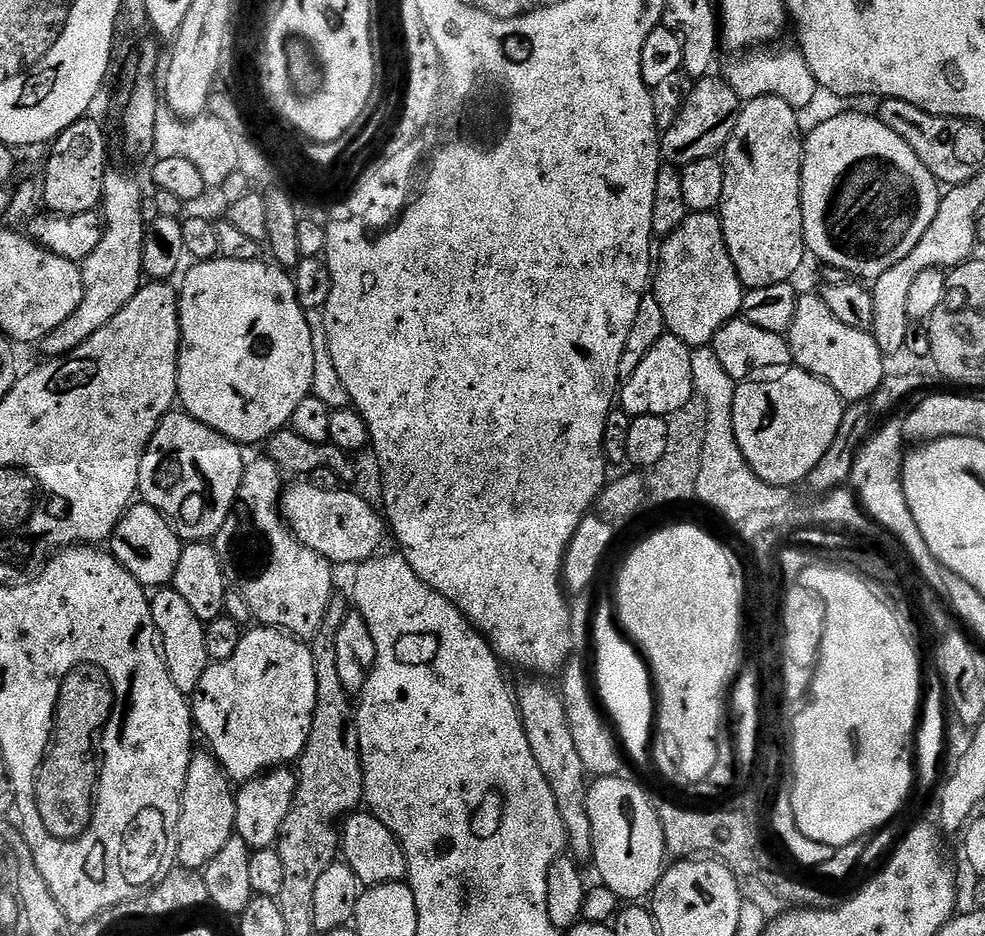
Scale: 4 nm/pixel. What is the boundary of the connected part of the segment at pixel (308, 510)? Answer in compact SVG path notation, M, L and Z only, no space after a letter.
M292 482L285 487L282 497L282 515L288 522L288 527L307 548L314 550L323 560L333 566L352 564L359 566L365 560L372 559L381 551L386 536L386 520L383 515L368 500L363 500L356 492L341 490L318 490L311 482Z

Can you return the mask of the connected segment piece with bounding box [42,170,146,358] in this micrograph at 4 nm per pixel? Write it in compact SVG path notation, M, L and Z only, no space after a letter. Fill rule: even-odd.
M109 170L104 174L104 199L102 201L102 219L104 221L104 233L102 242L94 246L94 254L82 262L80 273L84 283L84 297L82 306L58 326L50 335L44 337L42 347L44 356L55 358L65 356L73 352L82 342L89 340L138 290L145 279L143 268L143 246L146 221L142 214L142 202L145 197L140 193L140 184L132 176L124 172Z

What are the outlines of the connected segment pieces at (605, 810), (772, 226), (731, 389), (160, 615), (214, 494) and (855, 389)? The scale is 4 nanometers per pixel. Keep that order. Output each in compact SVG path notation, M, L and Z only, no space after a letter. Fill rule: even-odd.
M621 774L619 776L602 776L593 779L588 785L588 813L590 814L590 826L594 826L594 846L592 847L592 855L590 857L591 863L594 862L594 870L601 875L600 884L605 888L614 890L614 894L622 902L640 902L643 898L651 897L655 892L658 882L664 877L664 870L666 867L666 849L664 846L664 835L662 834L662 826L660 819L656 813L656 805L653 797L648 797L638 785L632 780L627 780L627 775Z
M763 96L747 101L740 109L740 117L734 126L734 134L730 134L728 144L722 153L724 166L724 185L722 186L722 202L718 209L720 224L724 227L724 241L728 247L730 258L736 267L736 273L740 283L745 289L761 288L762 286L774 286L775 284L787 284L793 279L792 275L804 264L806 257L806 245L804 243L804 227L802 226L802 206L800 205L800 175L802 174L802 162L804 161L805 137L800 136L800 120L797 109L791 108L782 98L777 96Z
M710 346L697 348L693 351L690 358L690 370L692 371L692 386L695 395L704 401L708 410L706 442L702 446L702 462L696 483L695 499L701 500L706 507L721 512L726 519L736 520L736 522L743 522L746 518L750 518L750 514L763 514L766 510L783 513L784 507L792 500L793 489L775 488L762 482L762 478L758 478L758 474L754 474L754 470L746 462L746 458L738 446L738 438L734 438L734 394L736 393L737 381L732 380L730 374L726 374L722 362L718 362L718 354L714 354L714 350Z
M165 586L151 597L153 622L156 627L159 649L166 666L170 670L170 678L174 678L174 686L185 694L195 693L198 682L202 682L202 674L206 674L209 666L206 650L206 624L194 614L194 610L178 594L176 589Z
M167 412L158 430L154 430L139 467L141 501L168 517L181 541L211 541L236 504L246 467L244 452L241 445L198 422L188 412Z
M801 295L797 299L794 322L786 335L793 365L826 381L845 402L867 400L885 378L886 354L872 333L854 330L854 326L846 326L846 322L838 322L830 306L826 306L823 295Z

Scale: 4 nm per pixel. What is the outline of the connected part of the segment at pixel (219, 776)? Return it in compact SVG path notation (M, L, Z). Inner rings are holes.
M207 750L197 751L188 767L184 797L180 803L180 817L176 831L176 858L179 867L203 870L207 864L214 862L218 850L222 850L222 846L226 846L226 842L230 842L235 831L236 792L234 791L233 781L229 780L223 766L216 761L216 757L211 752Z

